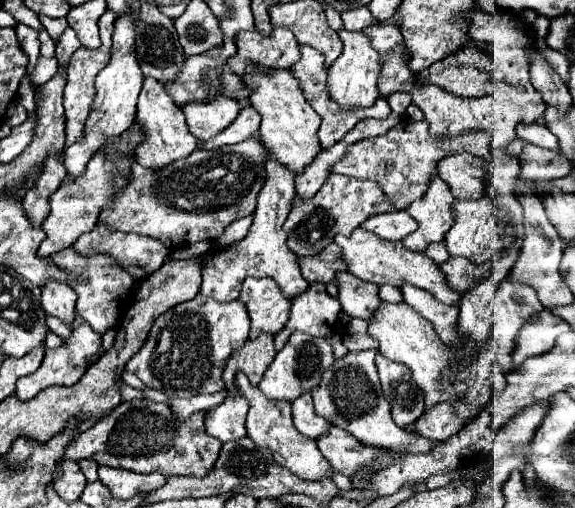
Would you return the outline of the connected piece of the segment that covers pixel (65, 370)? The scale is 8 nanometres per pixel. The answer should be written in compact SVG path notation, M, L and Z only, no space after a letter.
M86 323L78 325L72 329L70 337L64 339L64 343L56 349L46 349L46 355L44 355L44 361L42 365L38 367L38 371L34 371L32 375L28 377L20 377L18 383L16 383L16 395L18 399L22 401L30 401L34 399L42 389L46 387L52 387L52 385L74 385L86 371L88 367L88 359L92 355L96 355L100 351L100 335L96 331L92 331Z

